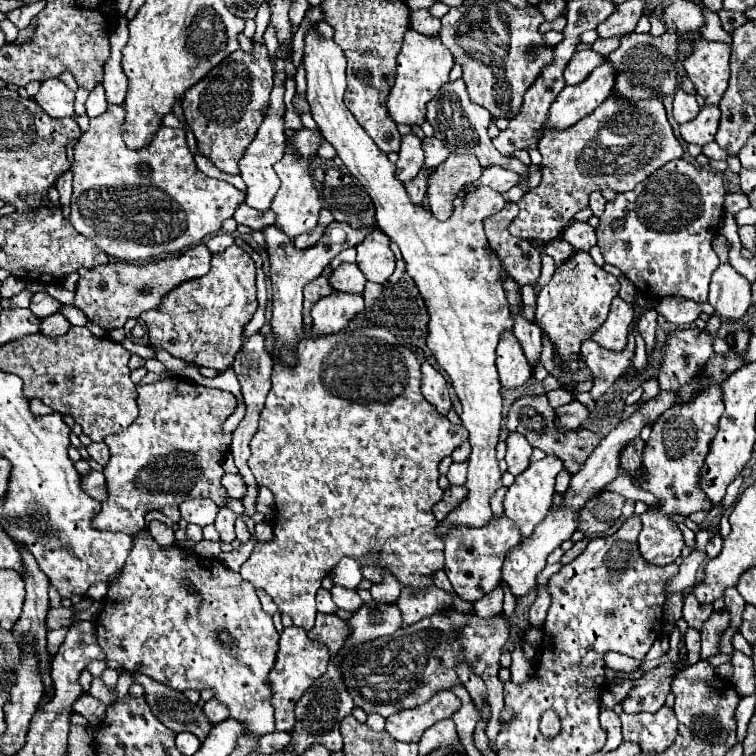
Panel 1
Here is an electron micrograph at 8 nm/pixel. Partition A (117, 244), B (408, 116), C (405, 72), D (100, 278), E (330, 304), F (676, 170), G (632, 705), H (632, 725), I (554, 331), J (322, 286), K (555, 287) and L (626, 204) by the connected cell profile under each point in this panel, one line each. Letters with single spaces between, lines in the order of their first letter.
A
B C
D
E
F L
G
H
I K
J

